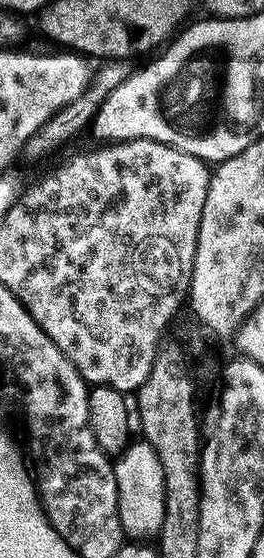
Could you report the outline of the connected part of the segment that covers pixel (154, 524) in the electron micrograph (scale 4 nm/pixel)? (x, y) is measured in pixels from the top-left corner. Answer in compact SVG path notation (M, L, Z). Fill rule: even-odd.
M145 441L131 442L121 455L113 460L118 512L123 536L134 541L146 541L157 536L164 525L164 465L156 457L156 449Z

